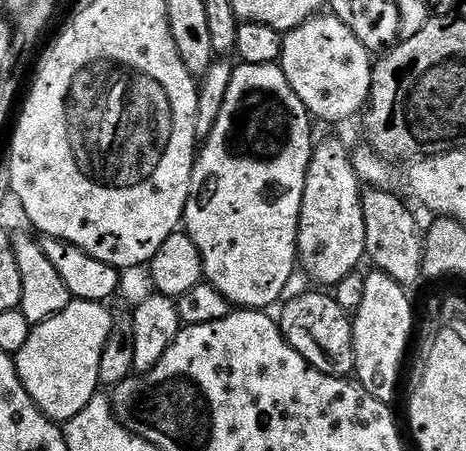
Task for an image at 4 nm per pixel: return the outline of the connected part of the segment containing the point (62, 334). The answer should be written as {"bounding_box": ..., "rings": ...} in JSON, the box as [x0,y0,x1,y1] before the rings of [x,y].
{"bounding_box":[16,300,114,423],"rings":[[[71,300],[70,305],[64,307],[64,311],[37,322],[28,335],[28,343],[24,343],[24,347],[20,347],[16,354],[18,378],[22,380],[22,386],[38,404],[38,408],[55,423],[71,421],[77,413],[84,411],[84,407],[88,407],[88,403],[99,392],[100,359],[110,329],[114,326],[114,317],[106,308],[105,304],[97,301]]]}

